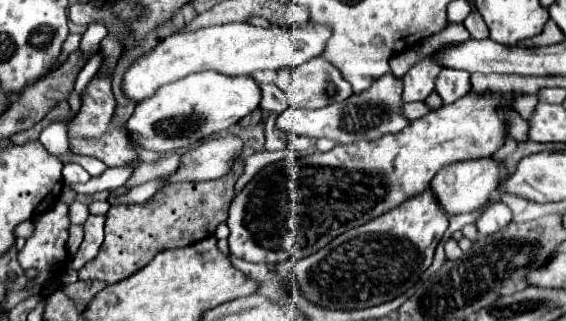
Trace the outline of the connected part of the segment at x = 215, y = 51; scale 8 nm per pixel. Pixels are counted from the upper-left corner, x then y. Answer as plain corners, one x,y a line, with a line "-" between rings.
230,22
230,24
220,24
220,26
204,26
198,30
186,30
180,34
174,34
172,38
166,38
164,42
160,42
160,46
156,46
156,50
138,58
124,74
122,88
128,98
140,102
152,96
160,86
174,82
178,78
184,78
192,72
200,72
200,70
216,70
220,74
252,74
256,70
282,70
286,66
294,68
294,66
308,62
310,58
322,56
330,36
332,36
330,26
314,24
314,22
308,22
304,28
286,28
286,26
276,26
276,24
268,28
260,28
248,22

